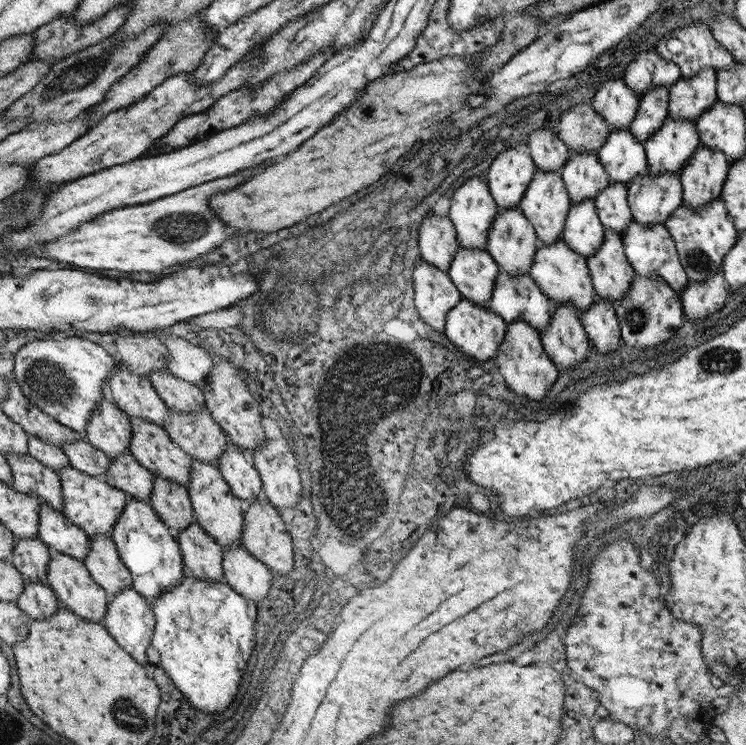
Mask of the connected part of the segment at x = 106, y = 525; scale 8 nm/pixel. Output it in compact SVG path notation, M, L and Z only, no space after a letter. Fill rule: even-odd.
M73 466L63 468L57 476L61 478L61 488L63 488L63 506L65 506L63 516L67 516L71 522L75 522L75 526L79 526L79 530L87 532L89 538L109 536L127 506L127 494L117 488L107 486L103 478L89 476Z

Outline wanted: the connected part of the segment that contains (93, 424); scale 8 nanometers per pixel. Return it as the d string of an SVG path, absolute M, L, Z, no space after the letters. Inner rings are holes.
M105 398L95 406L87 430L83 432L83 440L91 442L95 450L105 452L109 460L115 460L129 452L131 448L131 420L127 414Z

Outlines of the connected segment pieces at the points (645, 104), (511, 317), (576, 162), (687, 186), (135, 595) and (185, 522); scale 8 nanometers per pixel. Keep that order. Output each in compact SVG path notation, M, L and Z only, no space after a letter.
M657 86L639 96L639 110L635 114L633 124L629 126L633 138L637 142L647 142L669 116L669 90L665 86Z
M499 270L495 278L495 290L489 302L489 310L495 312L505 324L523 320L533 328L539 328L539 334L549 326L549 298L537 288L529 274L509 276Z
M571 152L567 164L559 170L567 196L573 204L595 200L609 186L609 176L595 152Z
M701 144L679 172L683 184L683 204L691 208L703 208L721 196L723 184L729 174L729 160L717 148Z
M127 588L111 598L101 624L107 624L107 632L111 632L111 636L123 644L123 650L139 664L147 664L145 650L149 650L149 638L155 632L155 612L137 590Z
M153 478L149 506L173 532L183 532L195 518L189 492L167 478Z

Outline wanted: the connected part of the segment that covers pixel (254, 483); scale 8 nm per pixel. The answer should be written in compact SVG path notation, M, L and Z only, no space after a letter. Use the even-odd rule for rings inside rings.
M227 440L227 450L219 460L219 474L229 490L247 506L257 500L257 492L261 490L261 482L257 470L243 458L241 448Z

